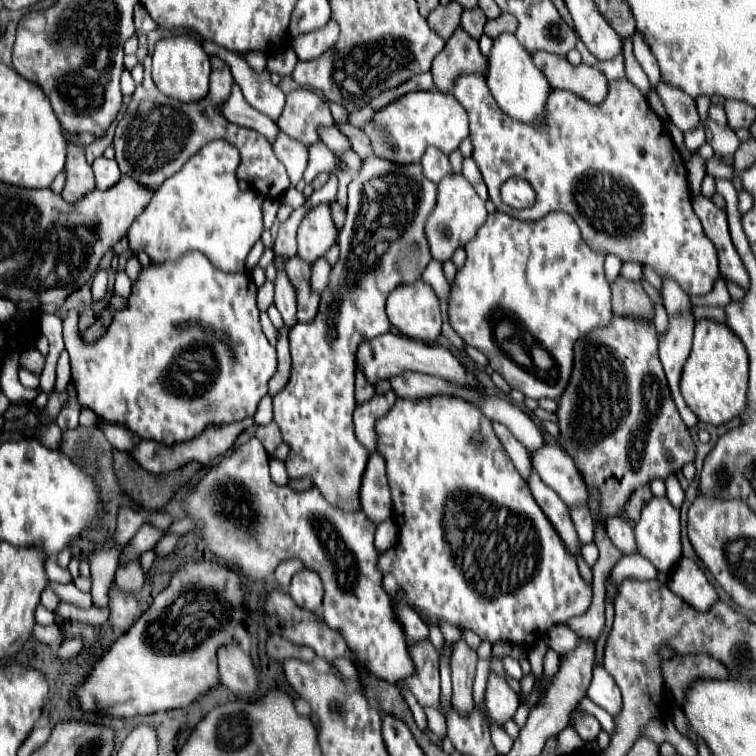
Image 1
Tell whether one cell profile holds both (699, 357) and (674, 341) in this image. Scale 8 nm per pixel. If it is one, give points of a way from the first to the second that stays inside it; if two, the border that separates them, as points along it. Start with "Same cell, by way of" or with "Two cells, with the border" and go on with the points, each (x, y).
Two cells, with the border (696, 321), (691, 352), (682, 370), (680, 388), (684, 400), (693, 410), (693, 413), (697, 415), (698, 421)

